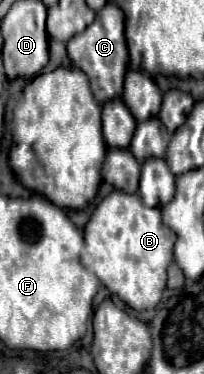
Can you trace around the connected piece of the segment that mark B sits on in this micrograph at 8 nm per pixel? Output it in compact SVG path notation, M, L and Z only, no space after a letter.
M111 191L85 225L81 263L129 307L137 311L153 309L161 301L167 283L167 267L173 261L175 239L177 237L161 223L161 211L157 207L145 207L139 195Z

